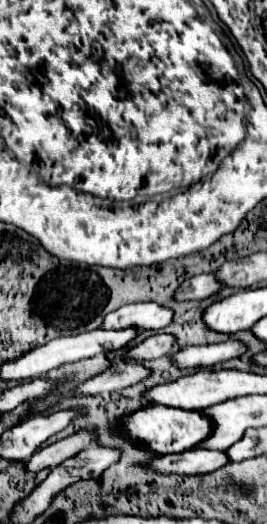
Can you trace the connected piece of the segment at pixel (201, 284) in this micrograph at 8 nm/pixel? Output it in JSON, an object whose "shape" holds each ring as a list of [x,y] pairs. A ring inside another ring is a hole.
{"shape":[[[200,274],[194,278],[188,278],[180,288],[178,288],[178,300],[204,300],[210,298],[212,294],[220,292],[224,286],[216,278],[216,274]]]}

